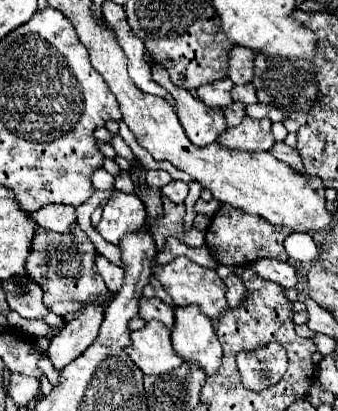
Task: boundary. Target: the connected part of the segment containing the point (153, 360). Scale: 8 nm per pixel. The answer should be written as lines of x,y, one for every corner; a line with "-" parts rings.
149,321
143,329
133,331
127,353
145,375
169,373
183,363
171,347
171,331
159,321

